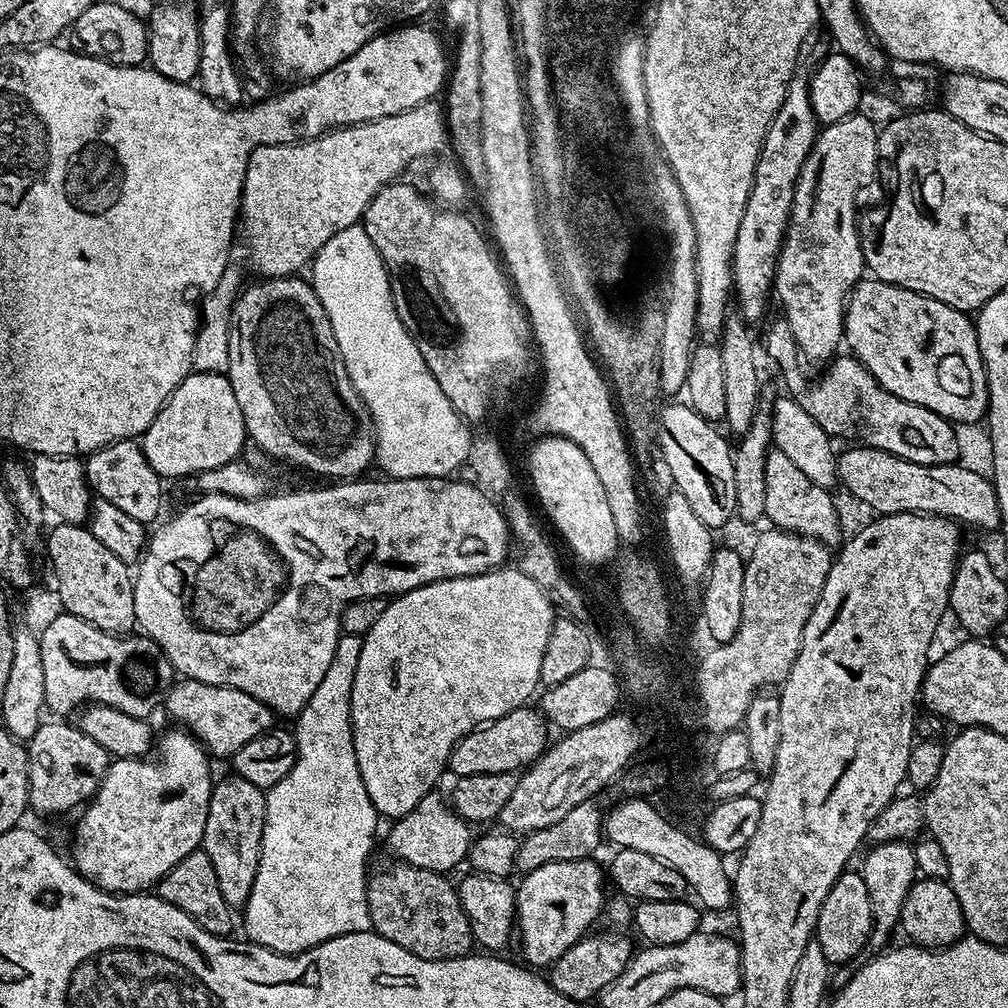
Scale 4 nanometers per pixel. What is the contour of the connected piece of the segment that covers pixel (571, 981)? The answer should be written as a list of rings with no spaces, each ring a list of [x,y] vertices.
[[[608,931],[610,932],[600,932],[597,936],[583,936],[581,940],[574,942],[574,946],[570,946],[570,950],[566,950],[566,954],[559,956],[550,965],[546,978],[554,986],[554,990],[558,990],[558,994],[566,994],[566,998],[571,1000],[587,1002],[591,996],[592,999],[599,997],[600,991],[610,986],[610,982],[614,982],[614,978],[618,978],[622,970],[626,970],[634,955],[632,940],[628,936],[623,936],[623,931]]]

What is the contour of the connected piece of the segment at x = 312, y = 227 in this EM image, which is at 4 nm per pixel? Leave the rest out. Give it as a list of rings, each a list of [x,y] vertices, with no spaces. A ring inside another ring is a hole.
[[[433,98],[406,110],[402,114],[387,116],[381,120],[371,120],[361,124],[349,124],[347,128],[334,128],[323,136],[316,136],[312,140],[304,140],[300,144],[271,144],[254,149],[250,154],[250,162],[246,170],[244,179],[244,191],[240,197],[240,215],[238,217],[239,227],[244,232],[244,256],[248,259],[248,264],[260,278],[271,278],[274,276],[291,276],[300,274],[315,260],[318,250],[338,234],[338,230],[346,230],[346,226],[354,226],[361,223],[364,218],[364,211],[370,206],[374,194],[382,190],[385,185],[393,183],[397,179],[399,172],[404,172],[415,160],[424,160],[427,156],[436,156],[443,148],[449,147],[448,124],[445,120],[445,105],[439,99]]]

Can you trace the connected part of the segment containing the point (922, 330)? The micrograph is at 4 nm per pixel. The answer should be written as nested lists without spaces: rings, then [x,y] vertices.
[[[875,278],[861,279],[852,289],[848,297],[848,306],[844,310],[844,344],[847,351],[863,364],[864,368],[886,389],[898,398],[906,398],[906,402],[914,402],[918,406],[926,406],[926,410],[934,410],[942,418],[952,421],[953,425],[976,424],[988,415],[988,375],[984,369],[984,359],[978,346],[976,325],[970,319],[969,313],[954,310],[954,306],[946,306],[946,302],[938,302],[929,296],[918,294],[914,290],[900,288],[897,284],[887,284]]]

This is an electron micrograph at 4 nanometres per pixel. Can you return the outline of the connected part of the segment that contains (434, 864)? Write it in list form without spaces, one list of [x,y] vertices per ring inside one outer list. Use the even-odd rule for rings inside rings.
[[[436,790],[426,794],[426,798],[422,798],[414,810],[410,810],[410,814],[401,816],[391,827],[388,832],[388,848],[396,855],[393,857],[397,861],[441,874],[451,873],[451,868],[467,861],[468,850],[474,839],[468,821],[458,815],[451,803],[445,797],[443,800]]]

